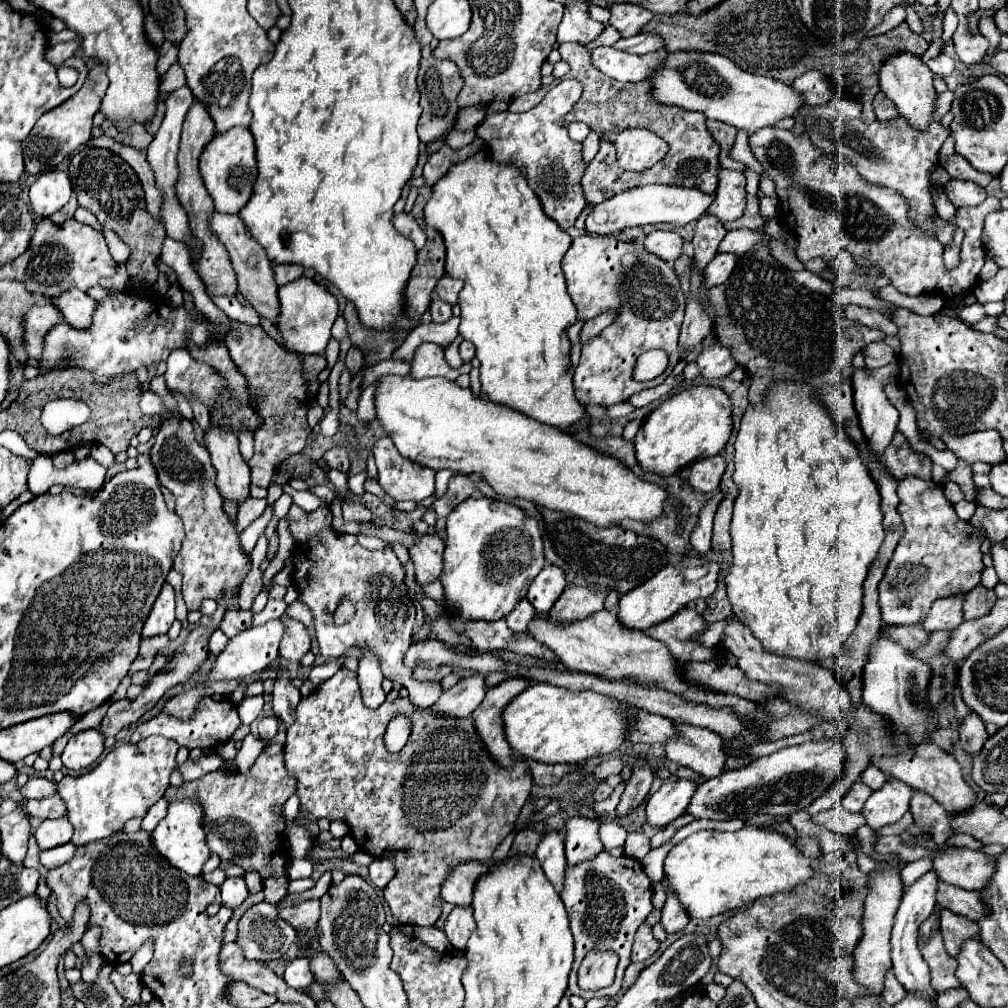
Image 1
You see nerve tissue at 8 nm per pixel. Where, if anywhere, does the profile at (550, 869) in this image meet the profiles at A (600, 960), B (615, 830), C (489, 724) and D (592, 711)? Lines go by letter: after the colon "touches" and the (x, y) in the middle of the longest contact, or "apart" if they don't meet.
A: apart
B: apart
C: apart
D: apart

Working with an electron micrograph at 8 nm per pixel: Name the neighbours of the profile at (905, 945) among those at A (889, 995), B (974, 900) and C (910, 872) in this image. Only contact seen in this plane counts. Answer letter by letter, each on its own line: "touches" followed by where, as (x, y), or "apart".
A: touches (897, 978)
B: touches (935, 892)
C: touches (917, 879)

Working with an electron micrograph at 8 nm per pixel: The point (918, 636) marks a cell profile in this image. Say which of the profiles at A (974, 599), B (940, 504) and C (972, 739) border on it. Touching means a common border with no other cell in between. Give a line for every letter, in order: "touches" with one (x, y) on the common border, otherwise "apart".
A: apart
B: touches (901, 624)
C: apart

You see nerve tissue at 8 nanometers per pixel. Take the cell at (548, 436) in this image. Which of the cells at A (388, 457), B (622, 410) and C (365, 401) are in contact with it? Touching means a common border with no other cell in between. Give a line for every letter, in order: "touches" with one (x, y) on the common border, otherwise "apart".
A: touches (406, 456)
B: apart
C: touches (374, 400)

